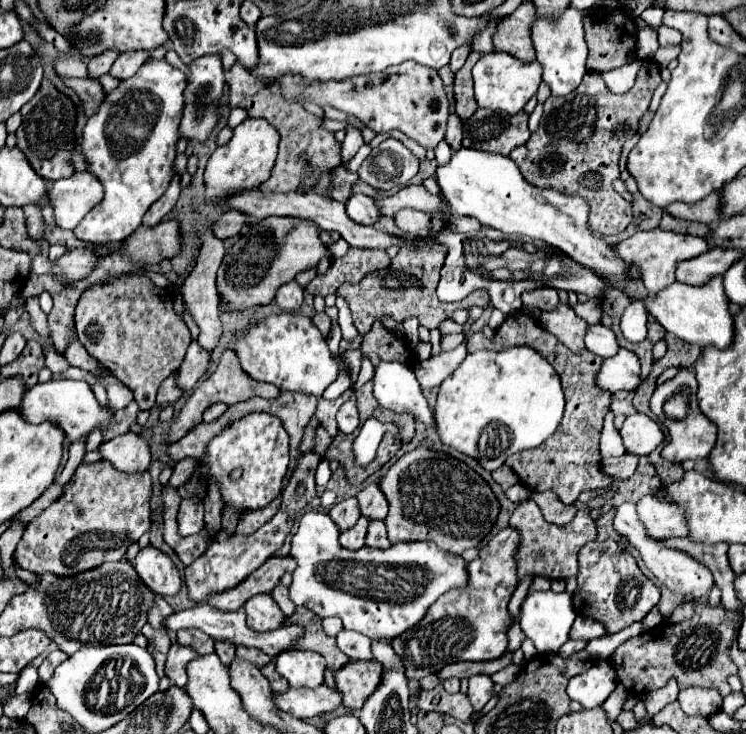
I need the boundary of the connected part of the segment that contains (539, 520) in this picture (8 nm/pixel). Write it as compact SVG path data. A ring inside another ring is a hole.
M533 499L519 503L519 507L513 511L509 523L517 531L521 531L521 537L523 537L521 547L515 553L515 560L519 567L519 579L525 575L533 575L533 577L539 575L539 577L547 577L547 579L575 577L577 575L577 551L587 541L593 541L597 537L597 527L595 527L595 521L589 517L589 509L587 509L587 515L577 513L573 517L573 521L567 525L549 525L543 519L543 515Z

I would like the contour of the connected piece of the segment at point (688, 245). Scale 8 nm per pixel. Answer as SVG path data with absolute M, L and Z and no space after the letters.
M651 229L651 231L637 231L633 237L621 241L617 247L617 253L621 259L627 263L635 263L641 269L641 277L645 287L649 291L659 291L661 287L667 287L669 283L675 281L675 267L679 261L693 259L701 253L707 251L707 243L703 239L697 239L693 235L673 235L671 231L661 231L661 229Z

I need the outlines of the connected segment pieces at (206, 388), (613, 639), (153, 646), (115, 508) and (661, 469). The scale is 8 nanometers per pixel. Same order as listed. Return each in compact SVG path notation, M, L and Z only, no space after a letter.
M223 351L223 357L221 357L221 363L219 367L207 377L207 381L203 381L201 385L197 385L191 393L191 397L187 399L187 403L183 405L183 409L179 411L179 417L171 423L171 429L169 429L169 435L167 435L167 443L175 443L179 441L181 437L187 435L187 431L191 431L195 425L201 423L201 415L203 411L211 405L211 403L227 403L227 405L235 405L235 403L241 403L241 401L247 401L251 397L263 397L263 399L277 399L281 391L277 391L277 387L273 387L271 383L257 383L253 379L249 379L249 375L245 377L245 373L241 371L241 365L237 363L237 357L233 355L233 351Z
M636 622L631 626L615 634L609 634L605 637L593 639L588 642L585 648L594 659L607 660L611 657L615 649L630 639L631 637L645 632L642 622Z
M145 625L145 627L141 629L141 633L149 639L149 651L151 651L151 653L153 653L153 651L161 651L161 653L167 655L167 651L169 651L169 647L171 647L171 641L169 641L167 631L163 631L163 629L153 629L151 625Z
M109 461L81 463L75 471L73 485L25 527L13 553L15 563L37 575L53 573L57 577L73 577L101 563L121 561L129 541L139 541L151 527L149 497L149 473L121 473Z
M655 449L655 451L649 455L649 463L657 469L657 475L659 475L663 487L669 487L671 483L683 479L683 467L681 467L681 465L665 463L665 459L661 459L661 449Z

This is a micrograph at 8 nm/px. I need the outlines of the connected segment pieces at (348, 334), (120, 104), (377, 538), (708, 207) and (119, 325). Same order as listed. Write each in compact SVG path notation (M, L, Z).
M336 294L336 307L338 308L338 324L343 331L343 339L351 339L357 335L357 329L353 324L351 311L345 299L341 295Z
M149 59L141 65L141 69L133 77L121 81L119 87L113 89L105 97L99 111L87 119L87 123L83 127L83 139L79 145L79 153L85 157L87 171L101 181L105 197L73 229L73 233L79 241L93 243L93 245L125 241L141 225L145 211L167 191L167 187L175 175L173 161L177 155L175 145L179 141L179 123L183 117L185 87L187 87L187 79L179 69L169 65L165 59L161 59L161 61Z
M383 521L369 523L365 547L371 547L371 549L389 549L391 547L391 543L387 539L387 531L385 531L385 523Z
M715 191L713 195L707 195L705 199L701 199L701 203L691 203L691 205L689 203L671 203L663 211L675 219L715 225L721 219L721 215L719 215L719 191Z
M125 275L113 287L87 289L77 305L75 327L87 353L133 391L141 411L155 405L159 385L179 369L191 343L187 325L173 309L173 295L165 295L147 275Z

